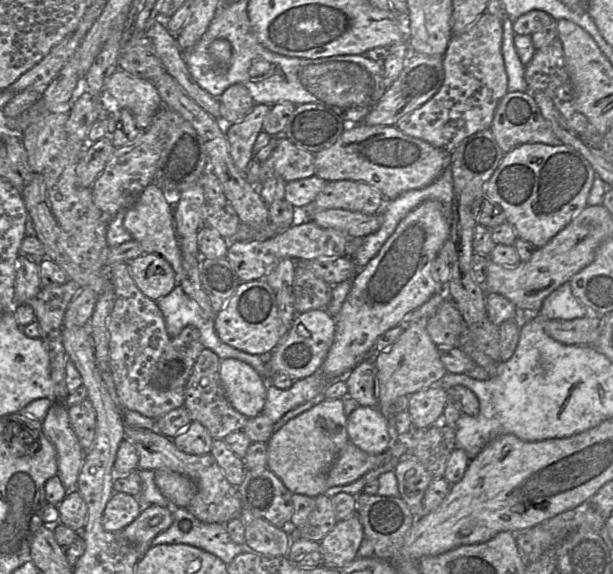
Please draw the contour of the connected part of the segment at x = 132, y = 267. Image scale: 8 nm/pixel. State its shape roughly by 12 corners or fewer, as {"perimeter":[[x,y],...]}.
{"perimeter":[[156,253],[127,264],[137,288],[153,301],[176,286]]}

